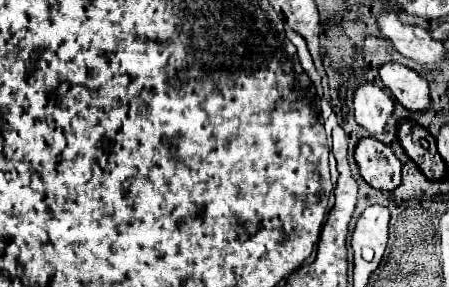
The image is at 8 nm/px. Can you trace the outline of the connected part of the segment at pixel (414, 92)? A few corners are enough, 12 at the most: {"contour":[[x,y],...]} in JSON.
{"contour":[[401,64],[379,70],[389,94],[411,112],[431,106],[427,80]]}

